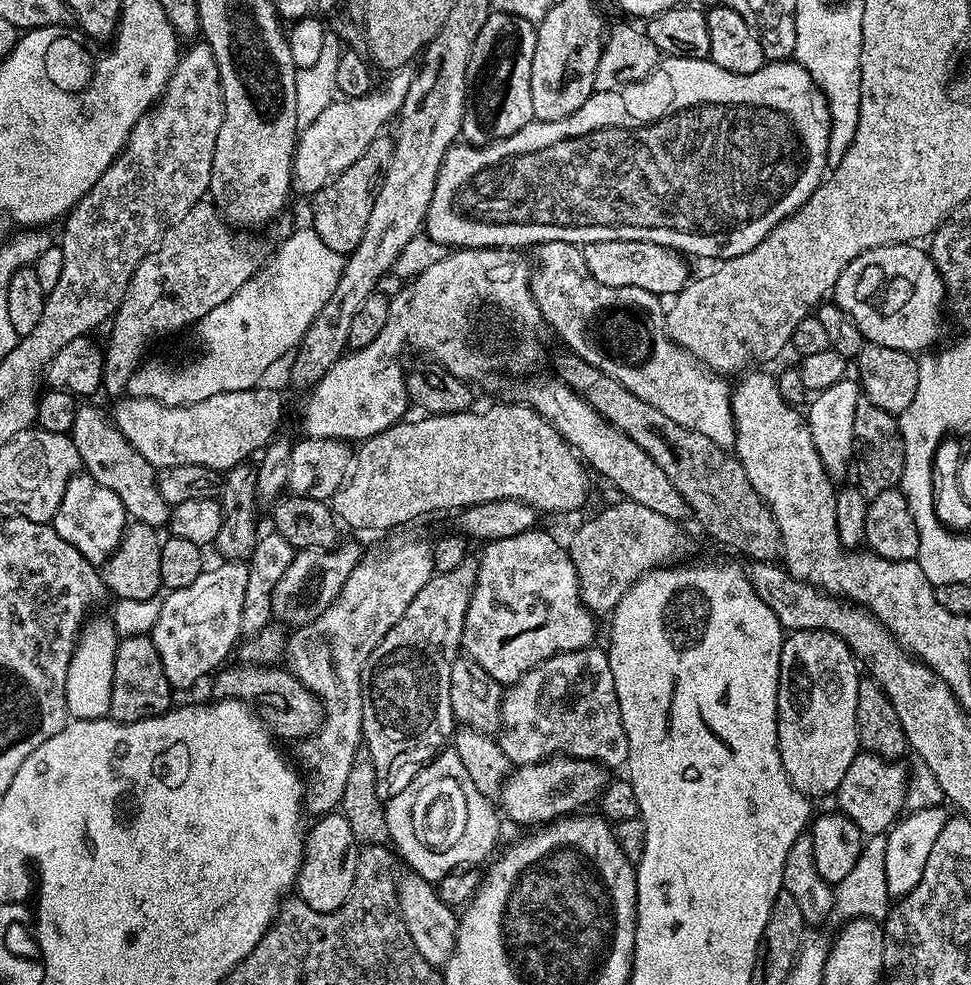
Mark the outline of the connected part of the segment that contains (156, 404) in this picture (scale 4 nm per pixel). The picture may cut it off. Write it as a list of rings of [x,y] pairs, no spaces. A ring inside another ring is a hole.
[[[257,386],[243,392],[224,392],[214,394],[205,401],[194,402],[185,407],[172,407],[160,401],[151,400],[146,397],[120,398],[115,401],[116,409],[111,409],[110,419],[116,425],[117,430],[125,436],[150,462],[152,467],[159,470],[170,466],[206,466],[213,468],[215,472],[228,474],[243,462],[247,456],[259,453],[268,447],[273,439],[276,427],[284,416],[284,400],[276,392],[271,392],[265,386]]]

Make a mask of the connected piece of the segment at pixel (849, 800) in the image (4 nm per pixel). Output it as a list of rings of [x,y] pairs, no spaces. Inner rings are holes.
[[[861,751],[856,754],[850,769],[834,794],[838,798],[839,811],[849,817],[863,835],[880,836],[887,833],[899,819],[906,801],[909,773],[904,772],[901,761],[888,761],[872,752]]]

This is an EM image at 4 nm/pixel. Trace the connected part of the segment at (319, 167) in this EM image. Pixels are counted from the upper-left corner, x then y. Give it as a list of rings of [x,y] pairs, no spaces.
[[[373,90],[367,96],[336,98],[333,104],[325,103],[322,114],[299,133],[296,156],[292,160],[292,183],[297,193],[320,192],[350,166],[363,161],[368,147],[379,138],[384,123],[400,110],[397,97],[379,96],[378,92]]]

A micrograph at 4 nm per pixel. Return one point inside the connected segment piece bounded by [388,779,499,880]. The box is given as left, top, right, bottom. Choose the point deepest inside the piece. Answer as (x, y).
(479, 838)

